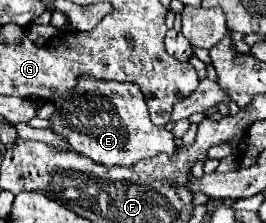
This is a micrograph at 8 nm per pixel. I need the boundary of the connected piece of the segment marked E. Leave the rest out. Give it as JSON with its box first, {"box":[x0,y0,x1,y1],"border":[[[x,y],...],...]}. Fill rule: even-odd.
{"box":[51,77,177,167],"border":[[[85,77],[85,81],[77,81],[71,91],[57,97],[53,105],[55,113],[51,115],[51,131],[65,137],[75,153],[81,153],[99,165],[131,167],[141,159],[159,153],[173,155],[177,151],[173,133],[151,123],[145,97],[135,83]]]}

